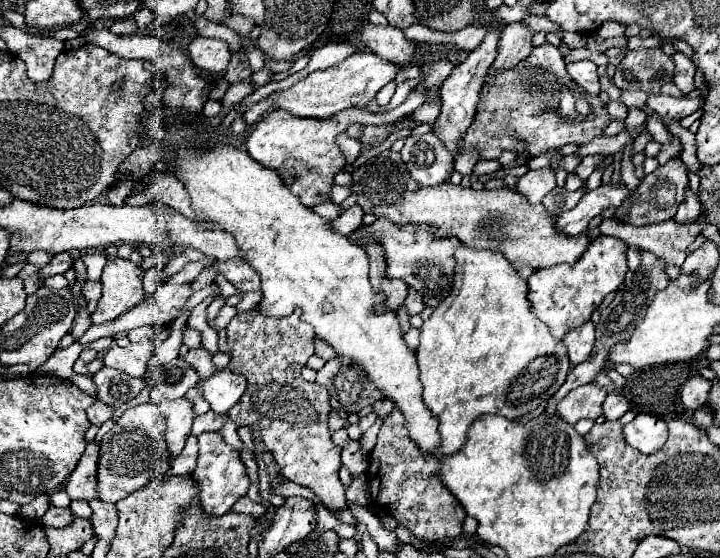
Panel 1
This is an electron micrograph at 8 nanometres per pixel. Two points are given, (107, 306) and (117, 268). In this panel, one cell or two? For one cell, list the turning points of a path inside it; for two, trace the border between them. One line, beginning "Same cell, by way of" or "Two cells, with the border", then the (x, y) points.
Same cell, by way of (108, 287)

